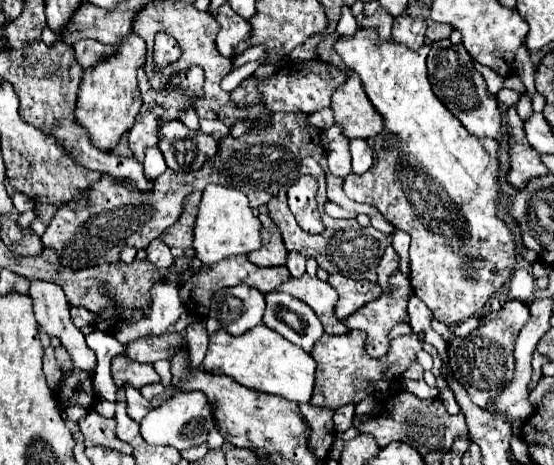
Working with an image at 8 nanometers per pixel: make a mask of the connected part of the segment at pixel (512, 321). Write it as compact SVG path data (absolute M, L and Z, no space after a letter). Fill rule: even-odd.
M512 299L498 313L484 317L480 327L468 337L452 337L450 341L450 365L454 375L462 385L466 385L470 399L492 415L498 413L490 409L490 401L494 401L494 397L498 397L498 393L502 393L502 389L508 385L510 377L514 377L514 337L518 337L526 321L530 321L528 305L524 301Z

